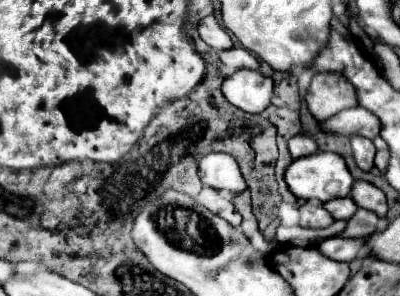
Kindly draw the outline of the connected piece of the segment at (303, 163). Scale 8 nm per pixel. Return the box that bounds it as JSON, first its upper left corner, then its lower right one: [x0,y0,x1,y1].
[286,152,354,202]

